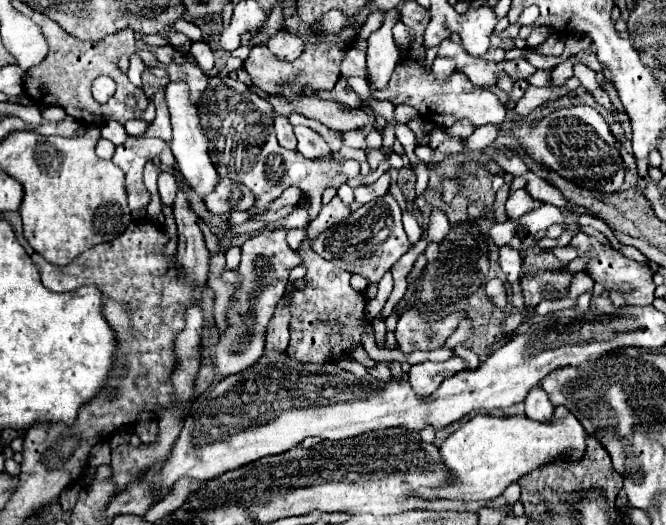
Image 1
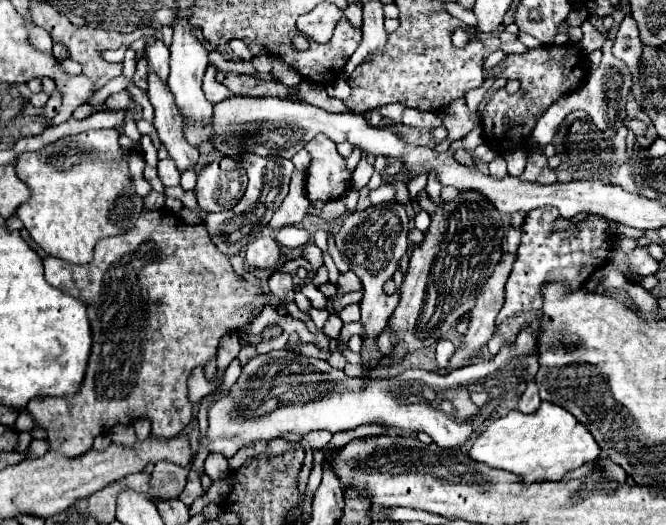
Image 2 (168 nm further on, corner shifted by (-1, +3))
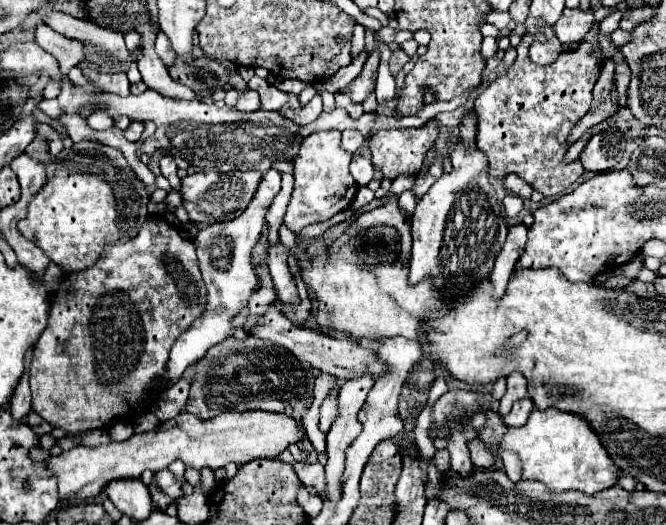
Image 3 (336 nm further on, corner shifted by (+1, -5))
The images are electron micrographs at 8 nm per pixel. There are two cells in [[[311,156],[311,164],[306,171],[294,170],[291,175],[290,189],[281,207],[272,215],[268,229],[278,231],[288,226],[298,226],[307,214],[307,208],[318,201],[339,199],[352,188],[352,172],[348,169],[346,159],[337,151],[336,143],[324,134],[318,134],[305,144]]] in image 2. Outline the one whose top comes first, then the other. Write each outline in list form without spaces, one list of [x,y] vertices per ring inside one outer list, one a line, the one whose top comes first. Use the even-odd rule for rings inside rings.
[[[318,134],[305,144],[311,164],[305,171],[305,193],[310,204],[339,199],[352,188],[352,172],[346,159],[337,151],[336,143]]]
[[[294,170],[291,175],[290,189],[281,207],[272,215],[268,229],[278,231],[288,226],[298,226],[307,214],[310,201],[305,193],[305,171]]]

